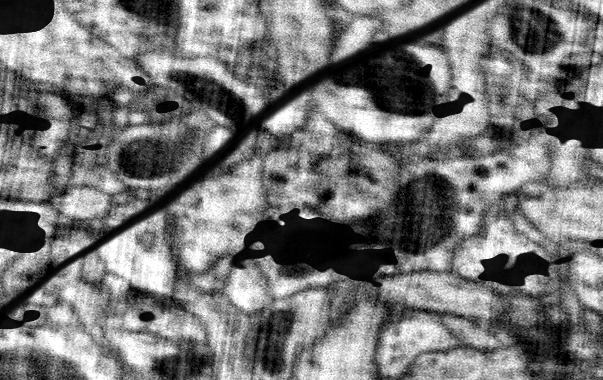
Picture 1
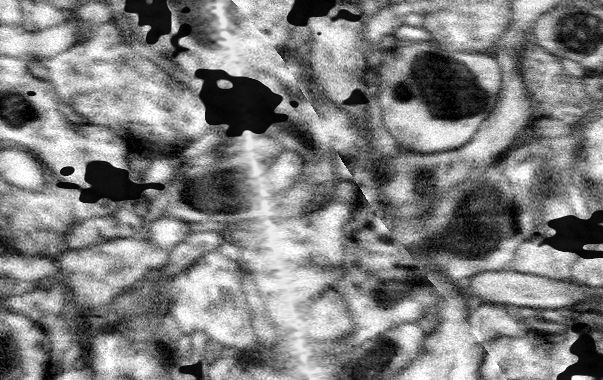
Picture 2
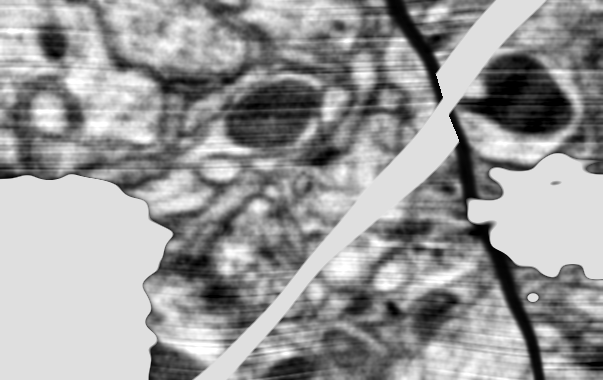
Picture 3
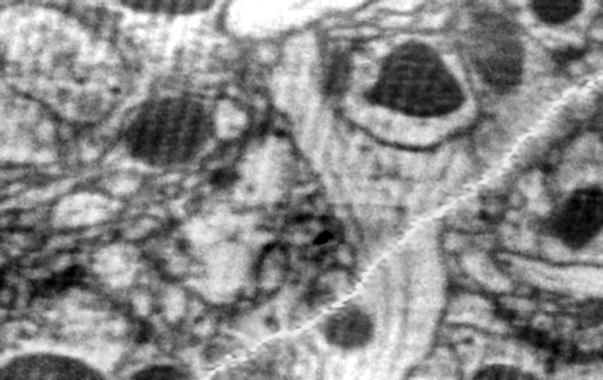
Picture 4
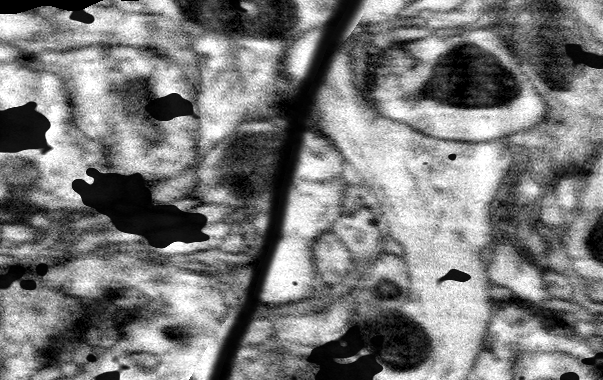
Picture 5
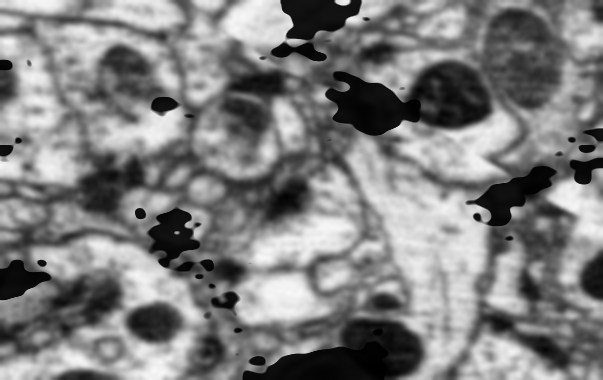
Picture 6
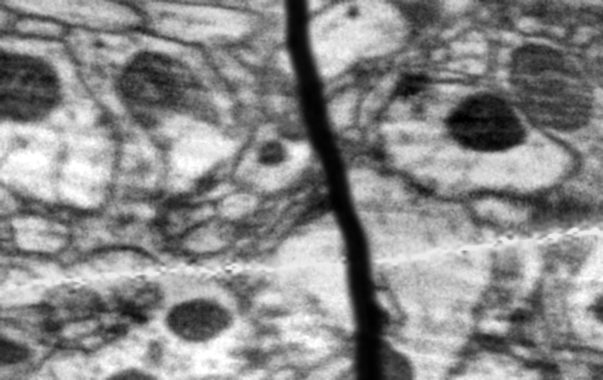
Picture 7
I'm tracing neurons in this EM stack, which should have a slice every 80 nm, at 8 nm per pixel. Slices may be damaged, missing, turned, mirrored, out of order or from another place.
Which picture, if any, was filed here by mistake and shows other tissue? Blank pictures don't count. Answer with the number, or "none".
none

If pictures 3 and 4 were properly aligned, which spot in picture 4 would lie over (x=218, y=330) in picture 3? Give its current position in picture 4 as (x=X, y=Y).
(x=114, y=341)

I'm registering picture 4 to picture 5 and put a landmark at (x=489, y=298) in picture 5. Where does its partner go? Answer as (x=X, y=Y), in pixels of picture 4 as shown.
(x=447, y=286)

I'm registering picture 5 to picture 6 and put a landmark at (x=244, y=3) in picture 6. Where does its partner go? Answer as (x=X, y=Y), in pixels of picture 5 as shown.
(x=303, y=42)

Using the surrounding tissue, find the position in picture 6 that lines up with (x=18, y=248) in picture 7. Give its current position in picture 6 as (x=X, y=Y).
(x=1, y=227)

